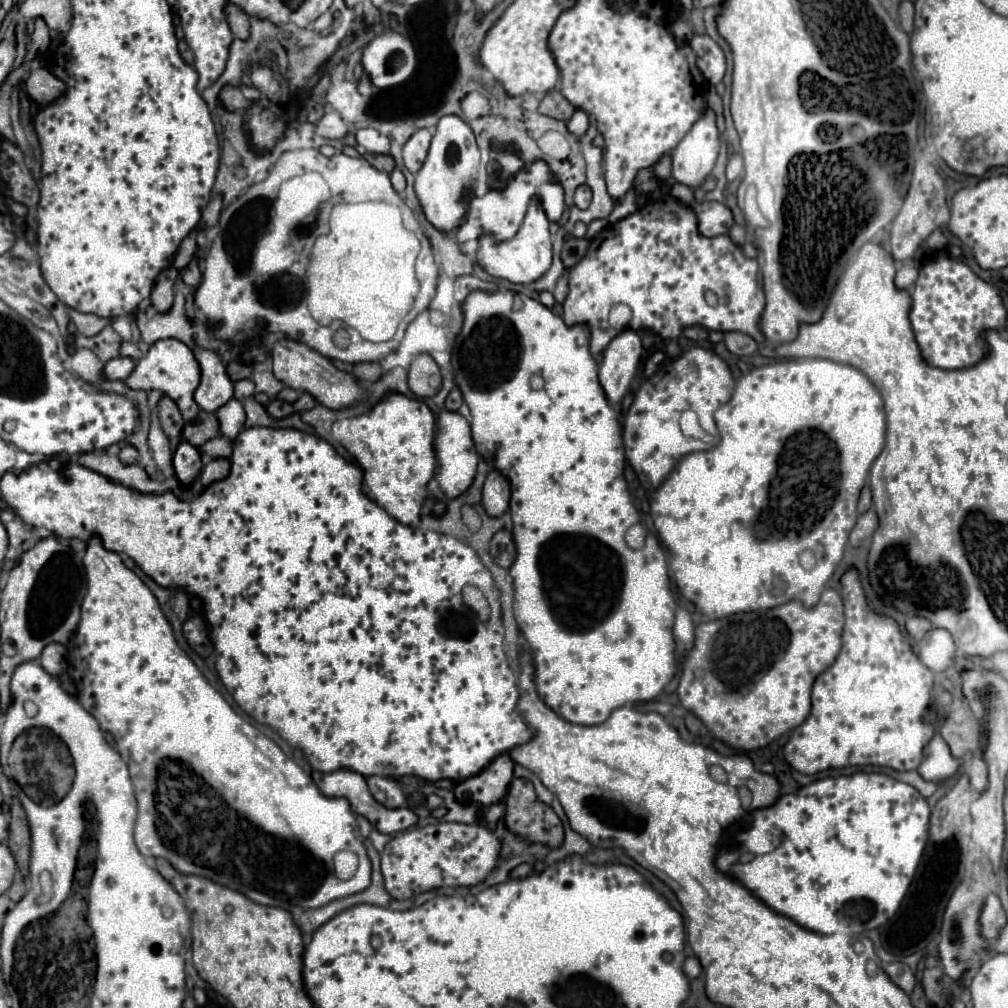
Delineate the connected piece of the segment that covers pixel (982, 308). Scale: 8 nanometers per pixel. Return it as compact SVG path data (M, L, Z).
M939 251L929 257L921 269L911 291L909 309L911 329L921 349L921 357L939 369L967 369L977 365L987 353L987 331L1001 331L1007 321L1007 309L1001 293L987 281L979 279L969 265Z

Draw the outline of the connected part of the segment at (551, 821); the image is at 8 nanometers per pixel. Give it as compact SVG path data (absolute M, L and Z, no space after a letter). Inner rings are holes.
M513 779L505 799L505 821L513 833L527 837L533 843L559 847L563 841L563 825L551 807L537 801L529 779Z

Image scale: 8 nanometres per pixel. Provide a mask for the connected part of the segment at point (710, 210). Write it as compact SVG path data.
M717 201L693 203L693 211L697 213L697 229L703 237L725 235L727 223L729 223L729 229L733 225L733 215L723 203L717 203Z

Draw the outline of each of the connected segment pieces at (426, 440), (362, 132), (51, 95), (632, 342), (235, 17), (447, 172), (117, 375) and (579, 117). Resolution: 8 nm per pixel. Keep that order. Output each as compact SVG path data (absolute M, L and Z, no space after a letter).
M391 393L371 413L355 419L348 417L348 408L329 411L339 413L339 419L329 427L335 439L333 447L343 457L346 451L349 459L353 457L363 467L365 495L403 525L419 527L421 509L427 501L427 485L435 477L435 417L431 409L423 401Z
M371 127L357 129L355 137L357 137L357 143L369 153L389 153L389 137Z
M47 69L31 71L31 75L25 81L25 91L39 105L53 103L63 93L63 89L65 85L61 85L61 81L57 81Z
M625 329L603 351L603 361L599 365L599 383L611 405L621 403L621 399L629 391L641 355L643 355L641 339L633 329Z
M227 3L225 5L225 17L227 17L227 23L229 23L235 37L239 37L239 39L249 37L249 15L241 7Z
M445 115L439 119L437 123L437 131L433 135L427 159L423 163L423 167L419 169L417 177L415 177L415 193L417 199L425 211L425 217L441 231L453 231L457 225L461 225L463 217L465 217L465 203L461 203L463 199L463 191L465 189L475 189L477 185L477 171L479 171L479 147L475 141L475 133L473 129L467 125L467 121L463 121L457 115Z
M117 357L105 363L107 379L127 379L135 369L135 361L129 357Z
M575 109L571 119L567 119L567 129L569 129L569 133L573 133L577 137L585 135L589 129L589 115L583 109Z

